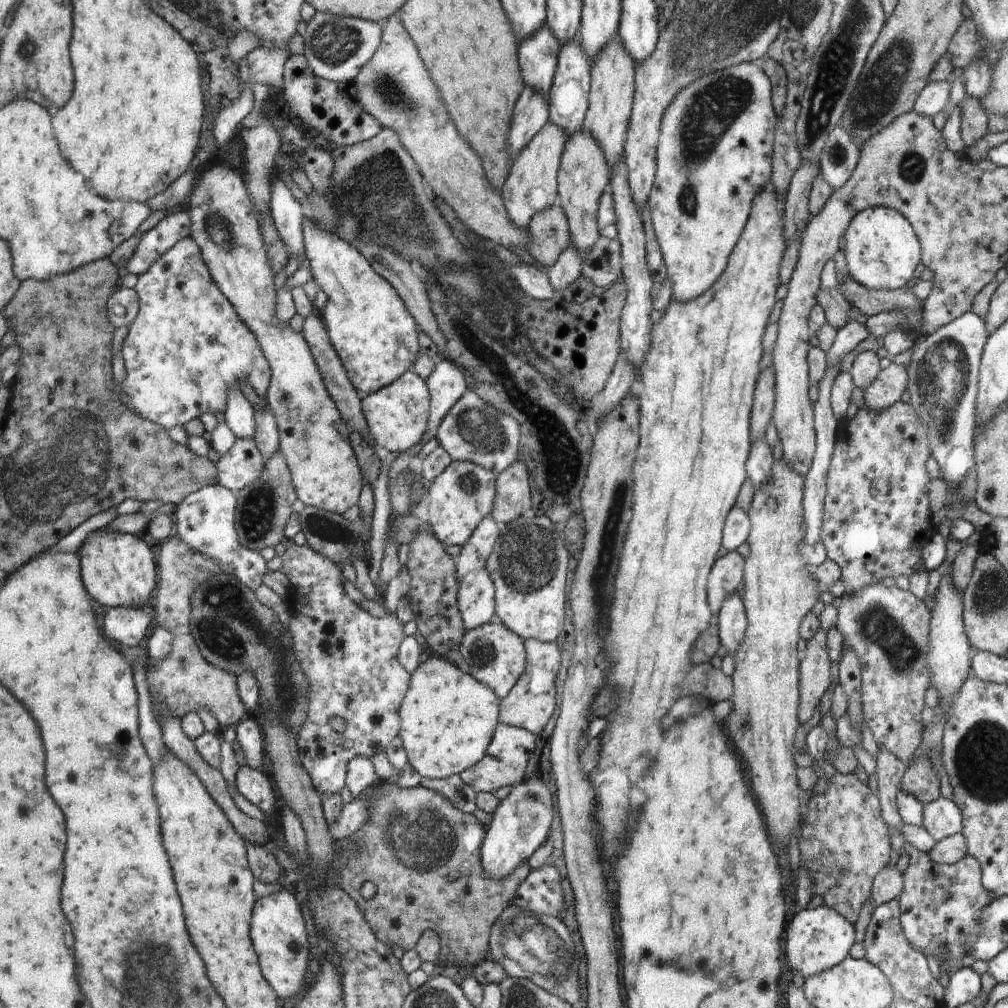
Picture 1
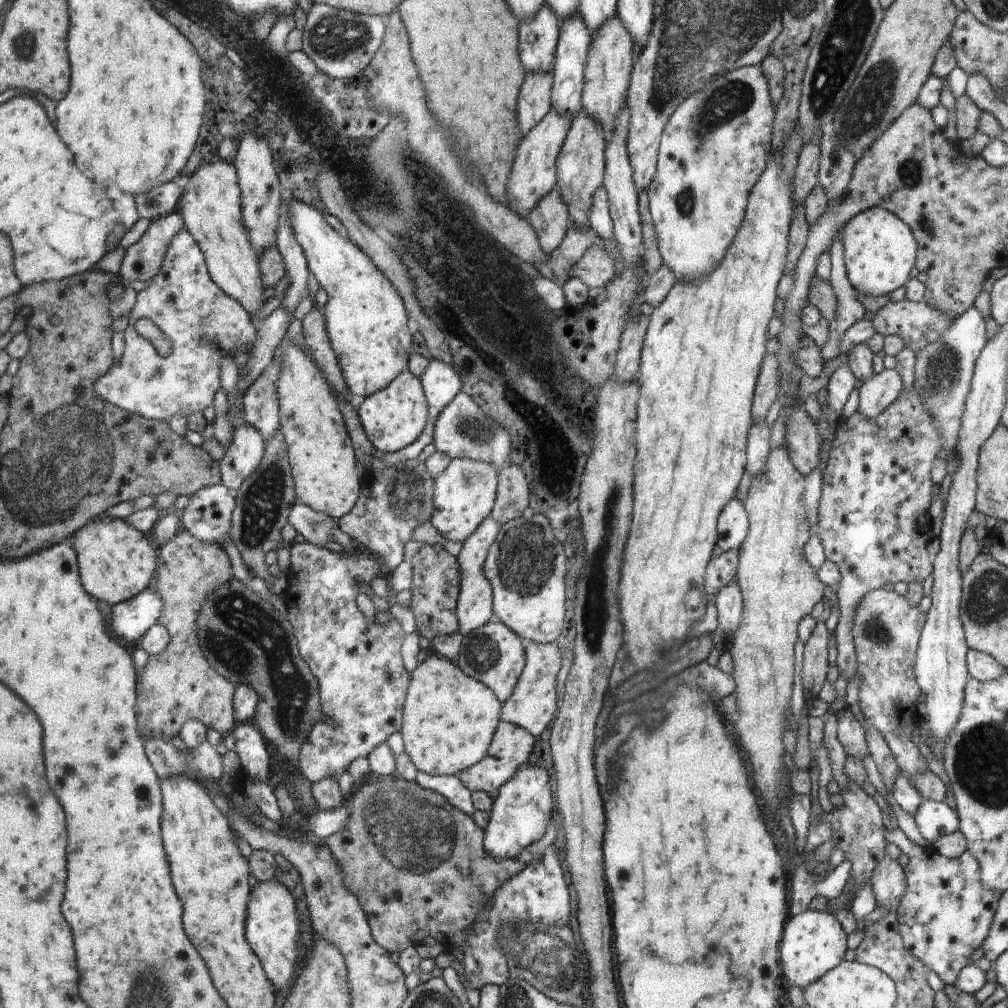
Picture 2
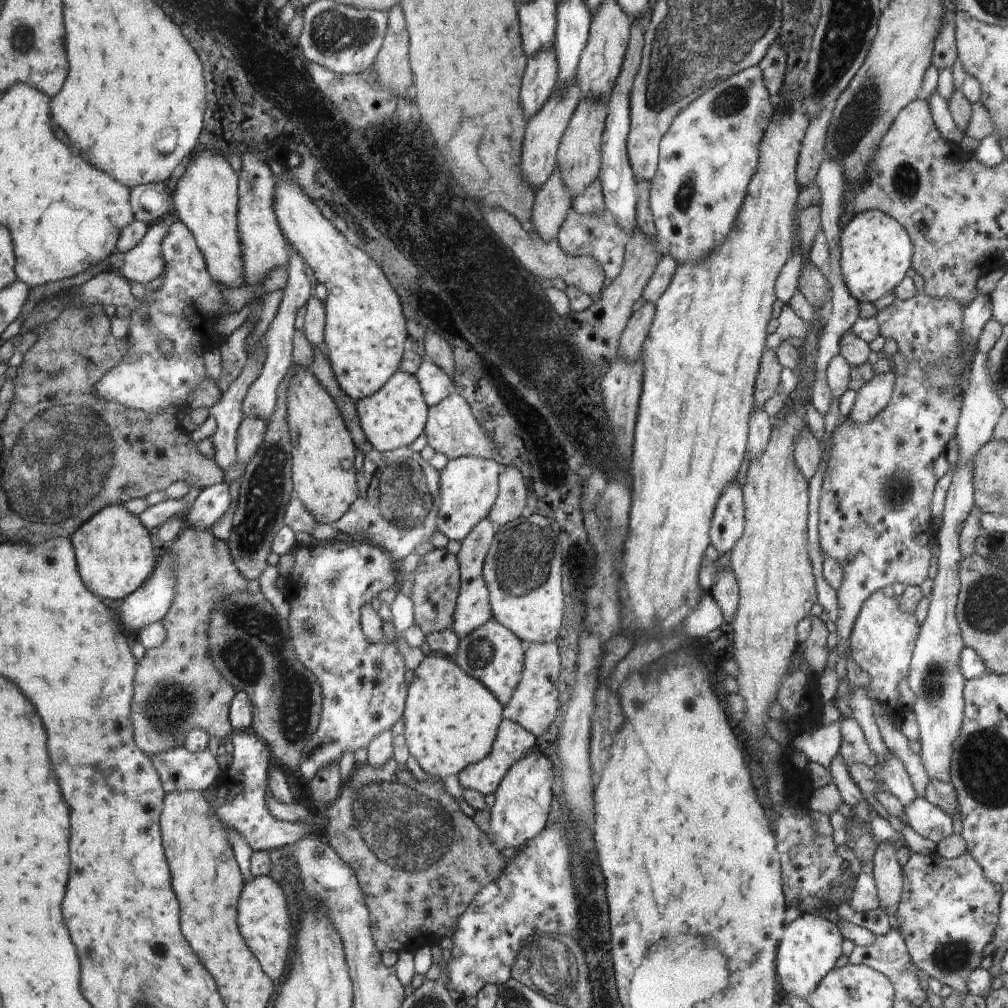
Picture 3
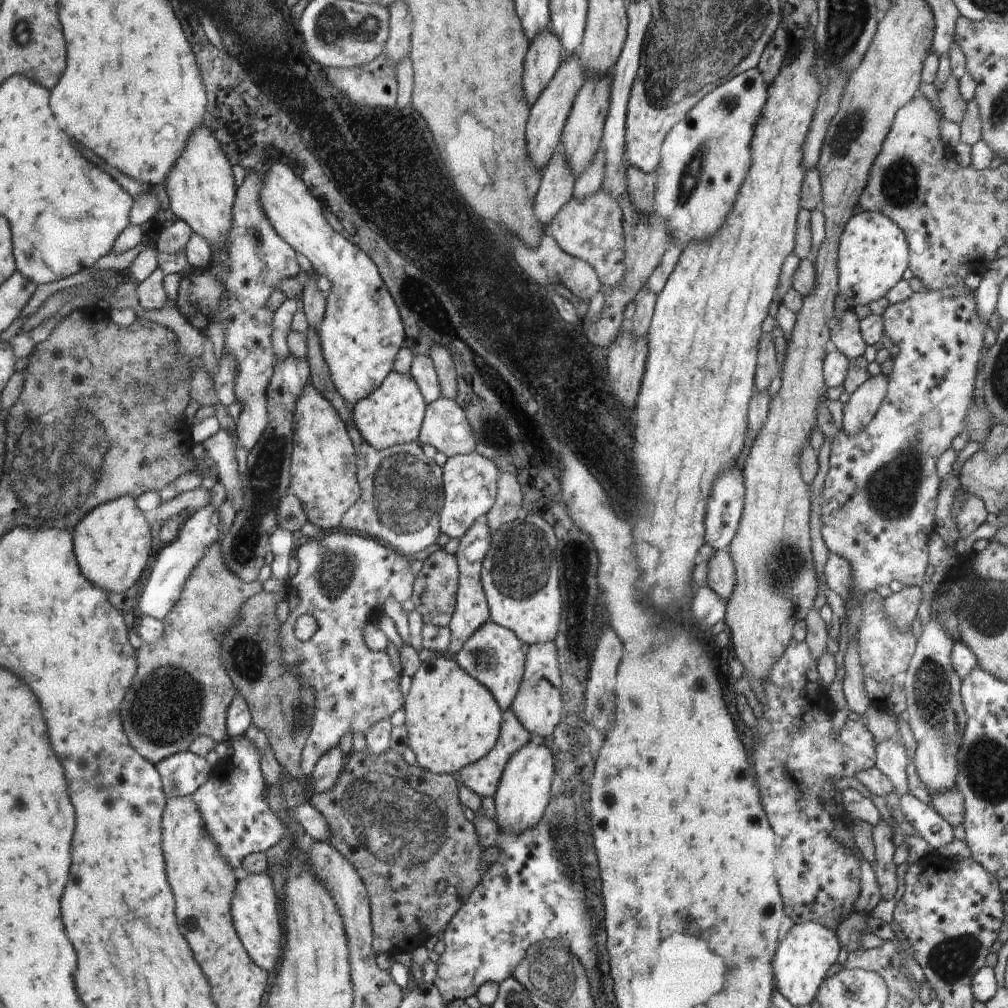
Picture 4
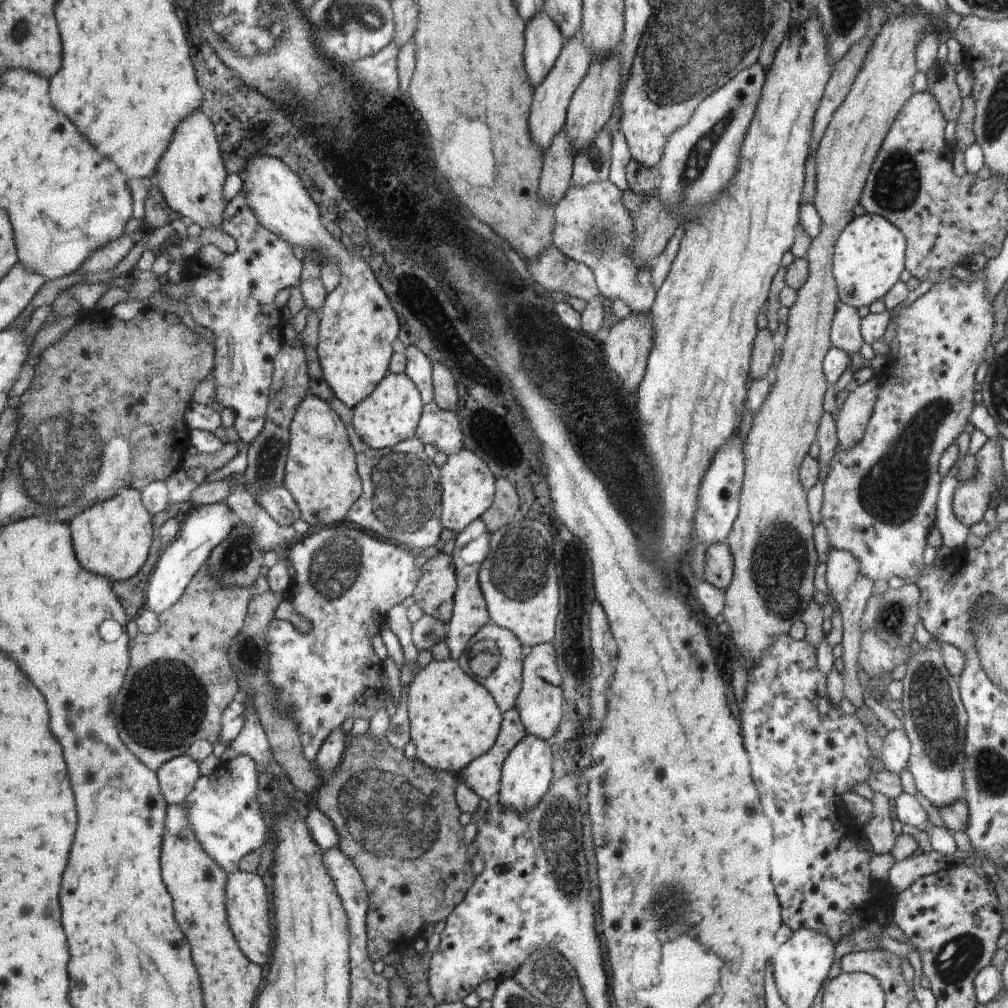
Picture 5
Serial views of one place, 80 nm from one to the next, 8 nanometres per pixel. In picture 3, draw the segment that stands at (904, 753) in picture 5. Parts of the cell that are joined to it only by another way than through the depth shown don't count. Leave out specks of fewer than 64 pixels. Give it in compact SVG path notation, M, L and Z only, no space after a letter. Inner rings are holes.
M888 755L879 768L879 774L884 784L884 789L894 794L907 807L917 796L906 772L904 763L896 755Z

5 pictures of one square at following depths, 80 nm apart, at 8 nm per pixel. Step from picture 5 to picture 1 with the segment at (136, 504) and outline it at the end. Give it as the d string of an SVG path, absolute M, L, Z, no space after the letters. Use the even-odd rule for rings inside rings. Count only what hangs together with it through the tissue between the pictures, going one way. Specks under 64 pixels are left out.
M104 528L89 535L79 554L88 592L100 603L112 609L130 605L145 609L146 605L155 605L158 564L146 540L126 531Z

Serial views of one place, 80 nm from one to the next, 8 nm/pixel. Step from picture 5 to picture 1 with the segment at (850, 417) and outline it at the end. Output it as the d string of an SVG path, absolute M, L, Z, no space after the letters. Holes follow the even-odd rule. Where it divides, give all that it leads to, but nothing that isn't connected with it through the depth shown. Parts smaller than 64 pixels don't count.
M891 363L879 372L879 376L867 386L864 392L865 405L873 411L881 411L900 401L908 384L907 369L904 365Z

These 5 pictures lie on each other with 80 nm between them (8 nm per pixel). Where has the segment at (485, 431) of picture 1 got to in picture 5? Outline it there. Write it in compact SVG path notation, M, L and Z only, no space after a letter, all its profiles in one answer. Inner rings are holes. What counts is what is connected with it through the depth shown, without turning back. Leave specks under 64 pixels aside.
M434 400L424 405L415 437L423 444L434 444L448 455L463 448L463 434L455 412L446 411Z

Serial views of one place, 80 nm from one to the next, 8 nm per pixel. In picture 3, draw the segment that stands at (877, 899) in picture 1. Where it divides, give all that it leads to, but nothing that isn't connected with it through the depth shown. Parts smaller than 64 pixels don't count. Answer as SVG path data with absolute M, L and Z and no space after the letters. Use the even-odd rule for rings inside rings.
M878 842L872 859L873 877L880 907L895 915L903 891L903 869L897 861L894 844Z

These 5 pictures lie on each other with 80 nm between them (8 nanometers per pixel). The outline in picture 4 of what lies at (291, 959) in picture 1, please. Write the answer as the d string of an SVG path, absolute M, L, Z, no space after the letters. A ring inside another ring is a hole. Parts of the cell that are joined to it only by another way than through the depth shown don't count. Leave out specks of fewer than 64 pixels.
M266 873L244 874L239 880L234 898L232 900L231 914L235 929L243 941L243 946L248 946L248 954L264 966L264 970L274 970L280 958L280 942L282 942L282 928L280 928L280 914L274 896L274 888Z

